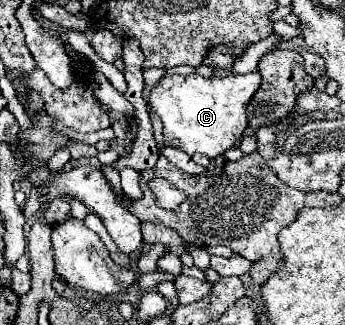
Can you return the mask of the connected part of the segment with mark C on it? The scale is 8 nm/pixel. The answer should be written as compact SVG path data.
M251 71L245 75L227 75L223 79L219 77L201 77L201 75L167 75L159 81L159 85L151 91L149 103L151 107L157 111L157 115L163 121L163 137L165 137L165 145L169 143L177 143L187 155L193 153L201 153L207 155L209 159L223 155L227 149L231 149L235 145L235 141L243 139L247 125L247 105L251 101L251 97L255 95L255 91L261 85L261 73L259 71Z

